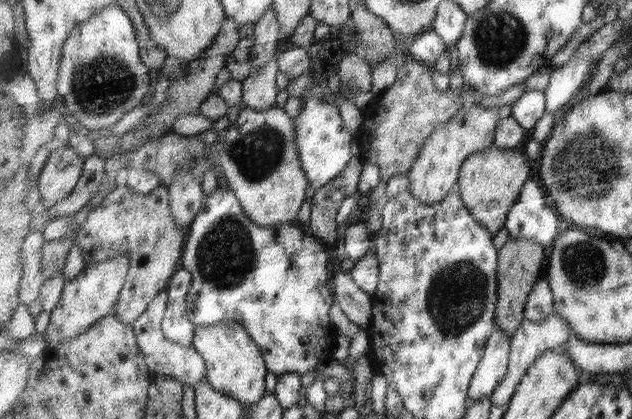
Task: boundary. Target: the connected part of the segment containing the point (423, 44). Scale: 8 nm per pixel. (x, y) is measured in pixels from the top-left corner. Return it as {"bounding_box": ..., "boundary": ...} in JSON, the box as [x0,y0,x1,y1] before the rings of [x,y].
{"bounding_box":[393,30,448,67],"boundary":[[[431,30],[415,37],[415,39],[397,38],[393,50],[394,53],[407,52],[410,55],[410,60],[425,63],[432,67],[441,58],[441,54],[448,51],[448,47],[441,36]]]}

